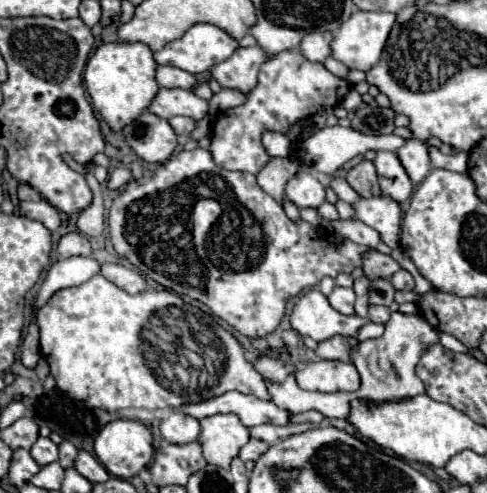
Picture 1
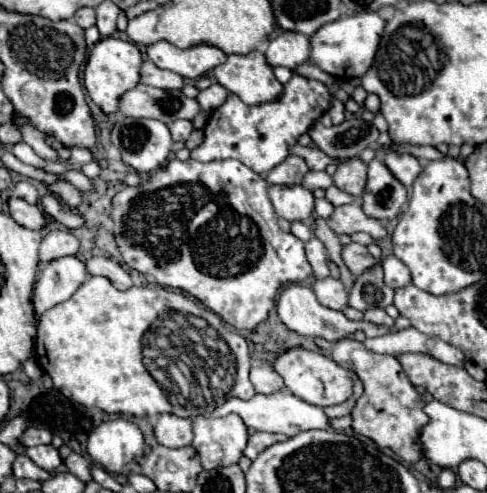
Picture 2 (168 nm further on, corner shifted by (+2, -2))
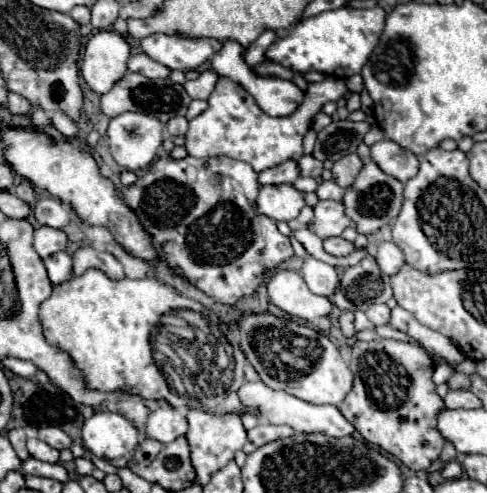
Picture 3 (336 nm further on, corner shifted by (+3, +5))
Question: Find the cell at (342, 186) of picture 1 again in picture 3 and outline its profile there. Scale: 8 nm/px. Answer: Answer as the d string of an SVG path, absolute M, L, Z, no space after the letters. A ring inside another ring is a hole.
M329 180L329 182L323 182L319 188L317 188L317 196L321 198L321 200L325 200L325 198L331 198L331 200L341 200L343 198L343 188L341 186L337 186L333 180Z

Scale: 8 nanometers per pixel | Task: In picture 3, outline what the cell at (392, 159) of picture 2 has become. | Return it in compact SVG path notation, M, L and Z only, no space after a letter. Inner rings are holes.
M381 140L371 146L371 158L373 162L389 176L397 178L401 184L405 184L409 178L417 174L419 162L417 156L393 140Z

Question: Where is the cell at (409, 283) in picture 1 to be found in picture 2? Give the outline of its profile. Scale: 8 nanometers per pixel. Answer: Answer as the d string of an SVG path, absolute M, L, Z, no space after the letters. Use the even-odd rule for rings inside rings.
M394 255L382 259L382 269L384 269L384 283L392 289L406 287L408 283L412 283L408 267L400 259L396 259Z

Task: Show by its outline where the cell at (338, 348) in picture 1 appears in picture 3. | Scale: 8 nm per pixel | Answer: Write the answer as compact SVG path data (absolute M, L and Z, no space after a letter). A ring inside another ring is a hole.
M357 340L351 348L349 368L355 384L339 406L341 414L367 442L383 448L413 472L427 470L445 446L445 438L437 432L437 416L445 410L445 402L439 398L431 378L435 370L431 356L421 346L403 340Z

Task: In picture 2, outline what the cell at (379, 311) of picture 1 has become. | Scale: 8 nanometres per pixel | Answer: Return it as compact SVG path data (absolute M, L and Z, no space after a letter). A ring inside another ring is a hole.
M370 307L368 311L364 311L364 321L376 323L376 325L384 325L384 327L392 327L394 319L380 307Z

